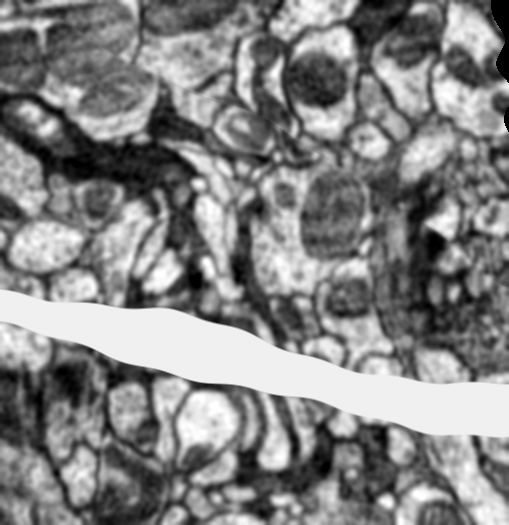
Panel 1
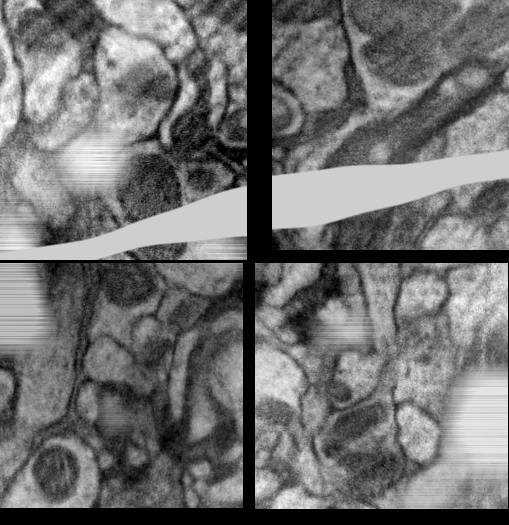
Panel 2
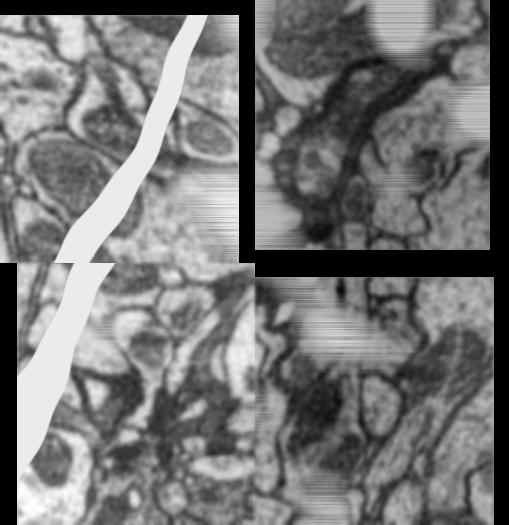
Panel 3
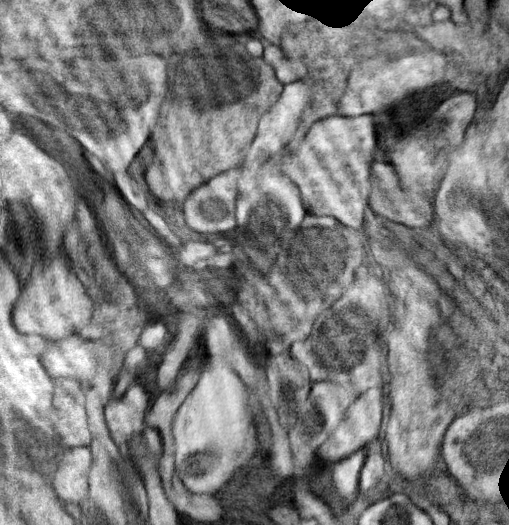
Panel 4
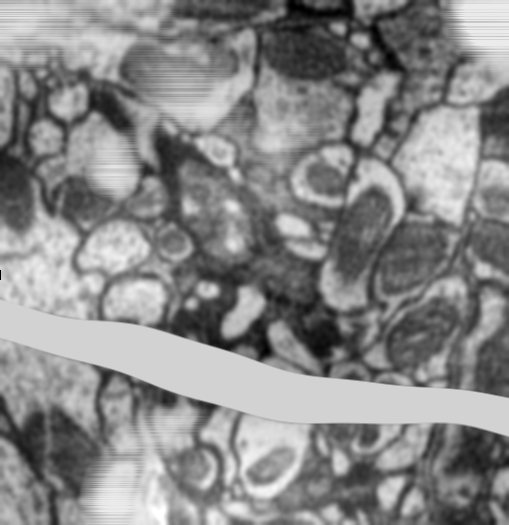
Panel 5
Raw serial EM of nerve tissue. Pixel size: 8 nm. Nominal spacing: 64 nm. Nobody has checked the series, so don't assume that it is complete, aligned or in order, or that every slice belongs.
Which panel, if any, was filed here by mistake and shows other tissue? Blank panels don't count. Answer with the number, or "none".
none

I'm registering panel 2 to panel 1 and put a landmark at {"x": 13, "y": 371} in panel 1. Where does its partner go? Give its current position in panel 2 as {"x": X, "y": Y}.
{"x": 489, "y": 327}

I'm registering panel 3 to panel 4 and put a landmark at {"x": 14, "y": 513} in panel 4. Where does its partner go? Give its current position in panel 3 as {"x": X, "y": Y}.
{"x": 426, "y": 447}

